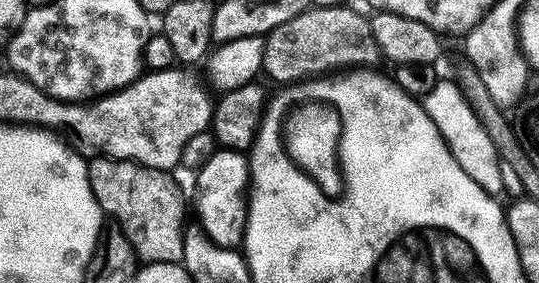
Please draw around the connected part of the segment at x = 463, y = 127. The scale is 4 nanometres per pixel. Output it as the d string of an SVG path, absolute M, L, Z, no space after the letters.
M445 77L440 78L433 89L423 97L421 104L433 123L437 125L438 131L461 169L473 181L476 181L477 185L481 185L488 195L498 196L502 194L500 158L495 144L488 135L488 131L483 127L483 123L479 120L474 108L460 92L458 84L454 80L451 82L445 79Z

